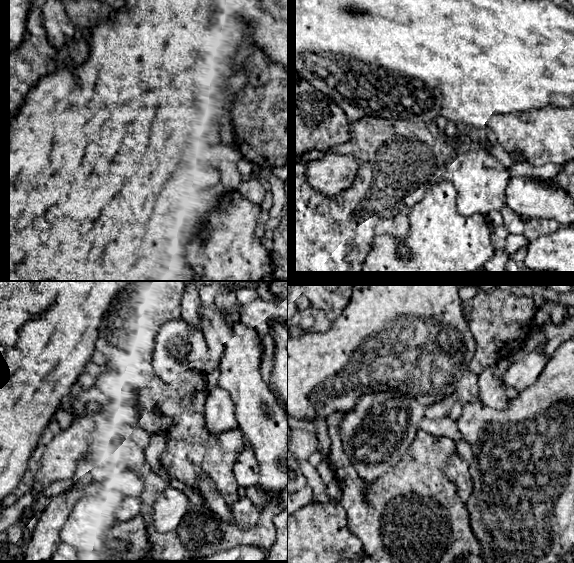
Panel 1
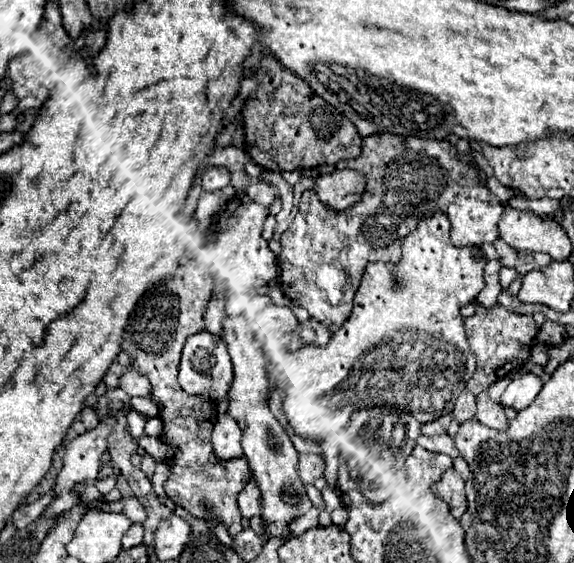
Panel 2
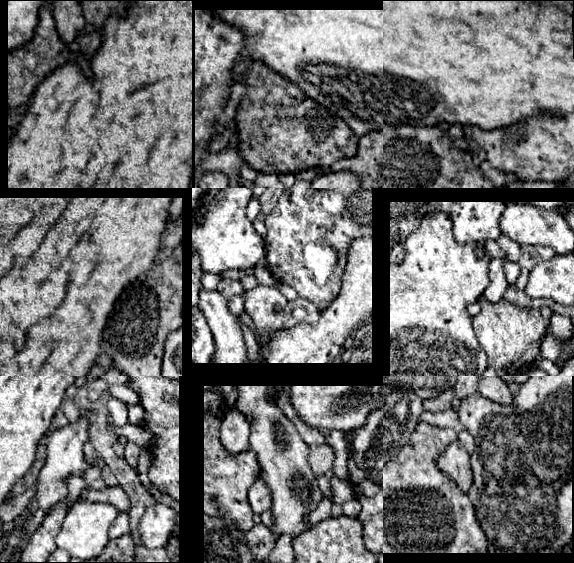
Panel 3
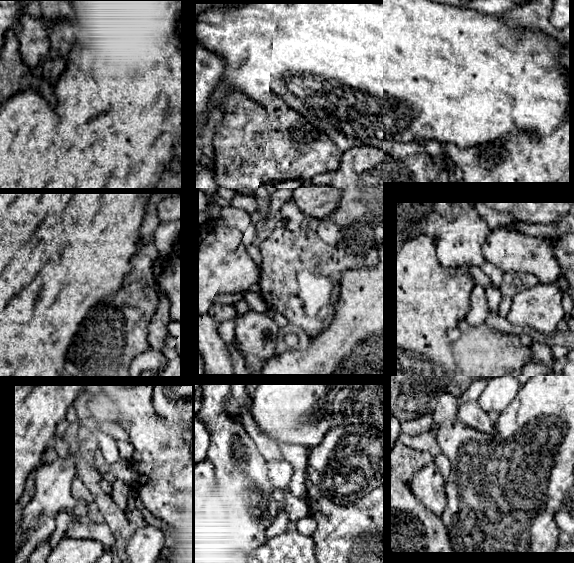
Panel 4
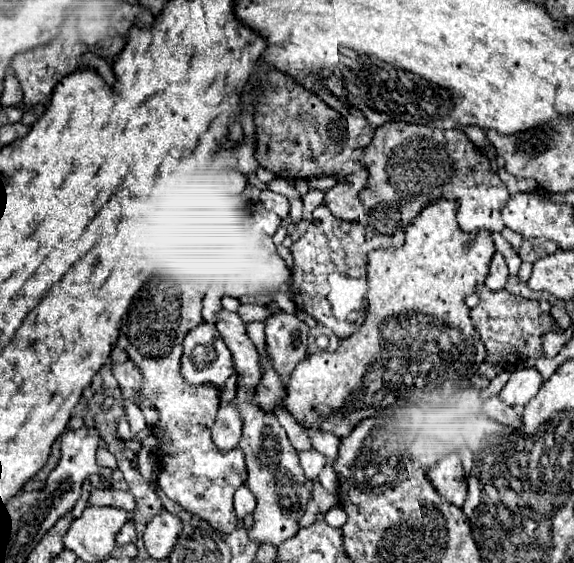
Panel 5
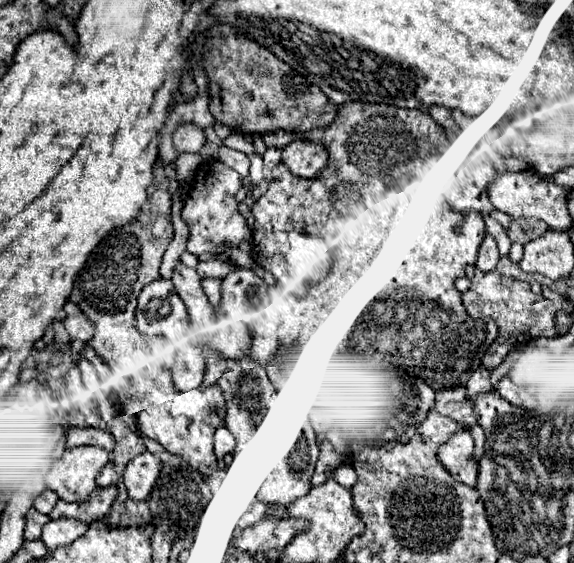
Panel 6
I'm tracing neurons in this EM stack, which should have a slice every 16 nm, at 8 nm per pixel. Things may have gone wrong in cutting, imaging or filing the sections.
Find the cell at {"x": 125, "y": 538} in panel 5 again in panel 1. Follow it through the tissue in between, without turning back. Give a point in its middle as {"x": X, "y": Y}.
{"x": 130, "y": 508}

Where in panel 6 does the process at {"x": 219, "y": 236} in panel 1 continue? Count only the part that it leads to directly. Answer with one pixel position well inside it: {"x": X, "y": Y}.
{"x": 211, "y": 212}

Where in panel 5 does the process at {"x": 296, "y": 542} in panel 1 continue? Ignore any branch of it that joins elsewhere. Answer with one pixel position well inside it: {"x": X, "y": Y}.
{"x": 319, "y": 561}

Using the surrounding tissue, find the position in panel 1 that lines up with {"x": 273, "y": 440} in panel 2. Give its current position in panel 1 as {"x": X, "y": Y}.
{"x": 266, "y": 409}

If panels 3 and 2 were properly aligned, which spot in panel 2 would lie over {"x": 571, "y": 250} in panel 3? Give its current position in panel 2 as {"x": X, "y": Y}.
{"x": 567, "y": 257}

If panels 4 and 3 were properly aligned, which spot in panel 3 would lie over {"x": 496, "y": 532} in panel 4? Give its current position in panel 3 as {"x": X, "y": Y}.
{"x": 523, "y": 505}

